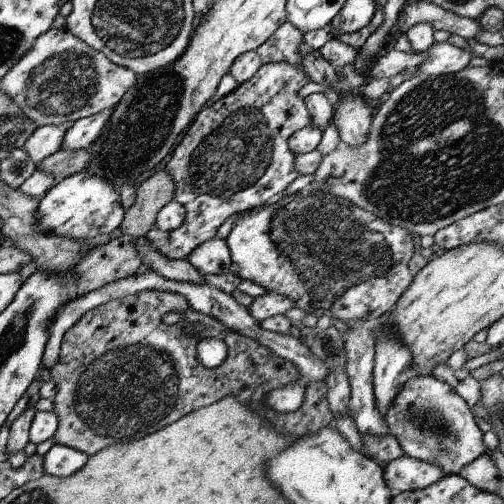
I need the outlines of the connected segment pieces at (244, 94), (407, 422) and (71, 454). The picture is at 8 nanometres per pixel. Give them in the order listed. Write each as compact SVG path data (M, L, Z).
M265 63L249 80L238 84L232 92L196 114L181 141L172 148L163 169L174 184L172 199L183 205L185 216L175 230L152 229L144 234L144 239L153 250L166 259L185 259L196 246L214 237L217 227L225 222L225 218L261 206L298 175L294 169L295 155L289 150L287 139L296 130L310 124L304 98L297 93L310 81L299 67L289 63Z
M432 375L413 376L407 379L397 396L394 396L382 419L387 432L397 439L403 455L438 466L447 475L457 475L465 465L486 451L486 446L481 441L484 427L480 426L478 420L471 414L469 404L446 382L433 378Z
M53 443L42 456L42 467L45 473L54 477L66 477L79 470L87 460L84 452L73 447Z

